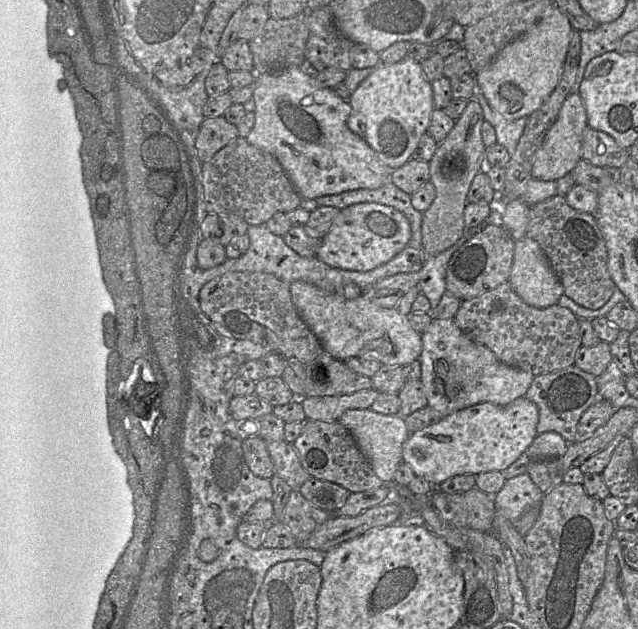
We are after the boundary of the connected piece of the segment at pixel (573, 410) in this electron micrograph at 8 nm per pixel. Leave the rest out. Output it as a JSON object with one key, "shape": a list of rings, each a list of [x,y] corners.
{"shape":[[[575,365],[534,377],[525,397],[534,402],[539,411],[537,433],[555,431],[569,443],[576,441],[577,424],[581,415],[597,400],[598,387],[596,376],[587,373]]]}

